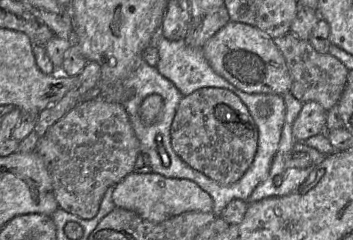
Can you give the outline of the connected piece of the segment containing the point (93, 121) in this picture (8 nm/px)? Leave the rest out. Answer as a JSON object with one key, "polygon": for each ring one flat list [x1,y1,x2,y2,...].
{"polygon":[[91,98,50,126,34,151,44,161,59,208,82,219,91,219,98,213,108,187,134,172,140,144,121,103]]}

